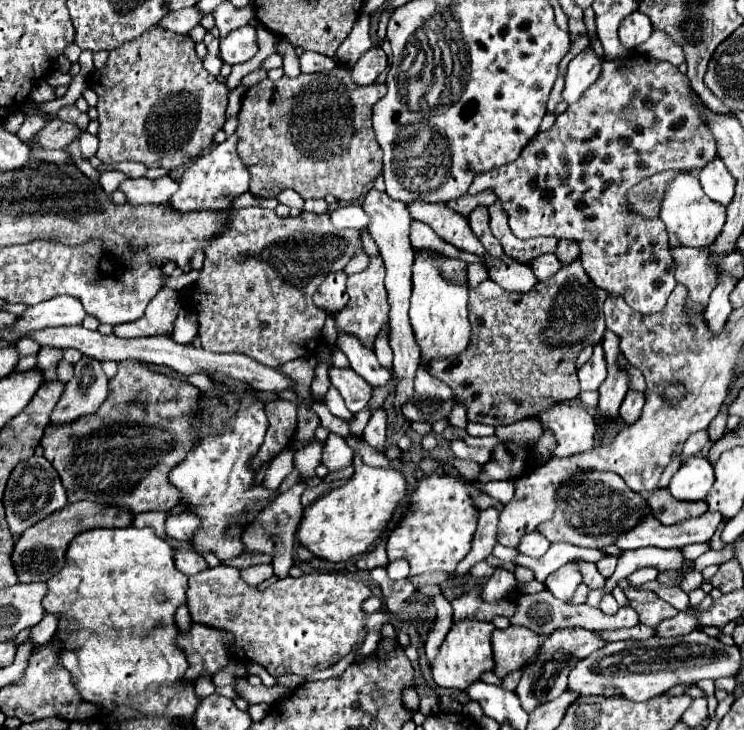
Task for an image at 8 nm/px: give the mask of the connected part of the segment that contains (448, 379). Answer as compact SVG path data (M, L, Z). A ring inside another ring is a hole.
M579 260L563 266L557 274L553 274L553 278L537 282L537 286L533 286L533 290L529 290L529 292L509 292L509 290L503 290L501 286L497 286L493 280L485 280L477 288L469 290L469 322L471 322L471 330L473 330L473 346L469 346L469 350L465 350L465 354L457 354L457 358L437 358L437 362L429 362L427 370L429 370L429 374L433 378L445 382L453 390L453 398L457 398L457 402L467 408L467 418L471 422L481 422L481 424L489 424L489 426L509 426L509 424L519 422L523 418L537 416L539 412L545 412L553 404L569 402L569 400L575 400L579 396L581 390L579 390L579 382L577 382L575 360L577 360L577 354L585 346L599 344L603 340L603 334L607 330L605 328L605 316L603 316L603 302L605 302L605 298L607 298L607 292L597 288L597 286L593 286L593 282L585 274L585 270L583 270Z

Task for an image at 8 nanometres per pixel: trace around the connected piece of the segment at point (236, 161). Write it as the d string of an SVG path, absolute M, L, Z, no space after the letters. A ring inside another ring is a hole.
M237 134L229 136L223 144L217 144L213 150L209 150L205 156L197 158L193 166L187 168L179 182L179 192L171 198L171 206L179 212L189 212L189 210L225 210L231 206L231 202L245 194L249 190L249 170L243 164L239 152L237 152Z

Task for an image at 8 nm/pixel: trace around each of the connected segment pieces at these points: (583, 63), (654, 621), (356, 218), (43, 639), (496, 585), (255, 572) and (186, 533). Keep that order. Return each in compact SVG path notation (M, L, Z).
M593 50L581 52L569 62L569 70L565 76L565 90L563 90L563 100L567 104L577 102L577 98L581 98L581 94L595 82L595 78L601 72L601 62L603 60Z
M655 598L649 602L631 602L631 608L637 610L641 624L651 626L651 628L655 628L659 622L663 622L667 618L673 618L679 612L677 608L673 608L669 602L665 602L661 598Z
M347 204L347 206L339 206L331 214L331 222L337 228L357 228L357 230L363 230L369 224L369 216L365 214L365 210L359 204Z
M47 614L37 626L31 628L29 642L31 642L33 650L37 650L37 648L49 644L51 638L53 638L53 634L55 634L55 630L57 630L57 618L55 618L53 614Z
M497 568L497 572L481 588L481 598L485 598L485 602L497 602L497 598L505 598L505 594L511 594L513 590L515 590L515 576L511 576L503 568Z
M261 564L261 566L251 566L247 570L241 570L241 578L245 578L245 582L251 584L251 586L257 586L271 576L273 576L273 566L271 564Z
M177 514L169 516L165 522L165 534L173 540L191 540L195 528L199 526L199 518L195 514Z

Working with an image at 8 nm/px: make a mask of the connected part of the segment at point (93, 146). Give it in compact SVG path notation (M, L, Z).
M83 132L79 136L79 142L81 142L81 152L83 152L83 158L89 158L97 152L97 138L91 136L89 132Z

